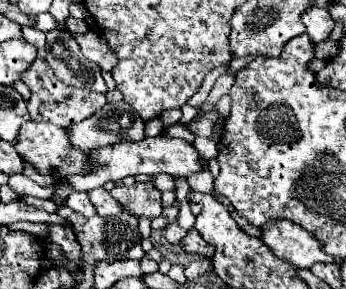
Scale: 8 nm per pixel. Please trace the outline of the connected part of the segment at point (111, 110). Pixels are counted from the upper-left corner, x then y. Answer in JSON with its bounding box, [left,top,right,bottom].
[71,102,145,150]

